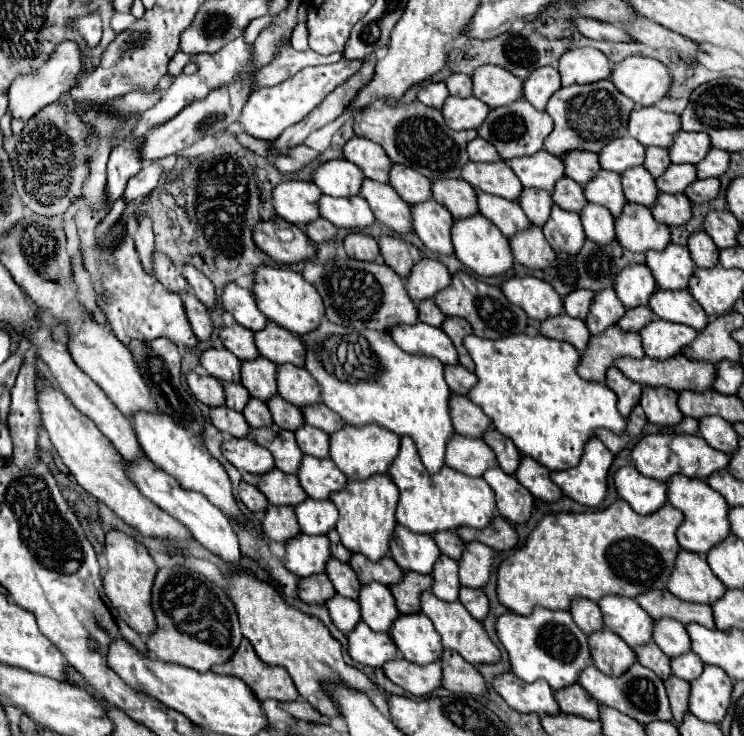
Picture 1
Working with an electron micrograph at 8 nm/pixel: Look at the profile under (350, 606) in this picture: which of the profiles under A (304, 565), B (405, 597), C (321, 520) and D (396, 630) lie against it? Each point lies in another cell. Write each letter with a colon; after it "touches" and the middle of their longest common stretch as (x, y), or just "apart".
A: apart
B: apart
C: apart
D: apart

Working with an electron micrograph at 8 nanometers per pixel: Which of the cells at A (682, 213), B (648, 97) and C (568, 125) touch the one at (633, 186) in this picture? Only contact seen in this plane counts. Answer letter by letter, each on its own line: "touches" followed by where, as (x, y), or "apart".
A: touches (655, 199)
B: apart
C: apart

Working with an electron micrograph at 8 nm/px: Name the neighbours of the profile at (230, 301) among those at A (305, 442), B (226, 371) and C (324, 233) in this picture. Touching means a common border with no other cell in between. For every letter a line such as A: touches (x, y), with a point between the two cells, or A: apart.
A: apart
B: apart
C: apart

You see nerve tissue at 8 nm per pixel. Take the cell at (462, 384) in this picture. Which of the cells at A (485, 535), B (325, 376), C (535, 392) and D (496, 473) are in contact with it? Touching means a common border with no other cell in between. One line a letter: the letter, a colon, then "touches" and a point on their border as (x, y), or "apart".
A: apart
B: touches (445, 380)
C: touches (472, 385)
D: apart

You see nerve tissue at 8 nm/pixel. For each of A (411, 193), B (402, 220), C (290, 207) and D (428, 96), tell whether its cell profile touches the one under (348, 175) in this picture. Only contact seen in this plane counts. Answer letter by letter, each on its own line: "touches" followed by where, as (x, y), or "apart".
A: apart
B: touches (361, 185)
C: touches (317, 187)
D: apart

